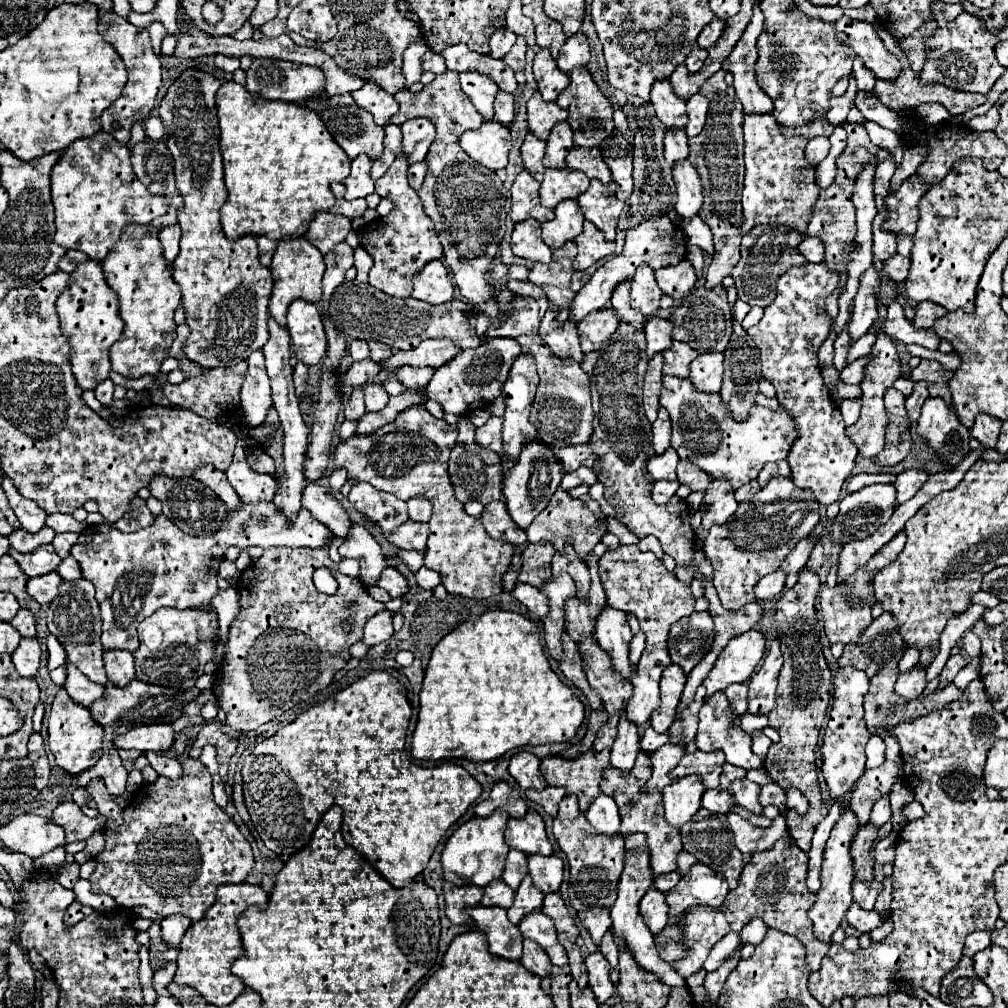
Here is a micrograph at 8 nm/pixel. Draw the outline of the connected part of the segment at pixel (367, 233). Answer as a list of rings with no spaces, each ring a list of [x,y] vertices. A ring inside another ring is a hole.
[[[394,123],[386,125],[384,145],[386,145],[386,149],[394,151],[396,161],[390,165],[386,175],[375,182],[375,192],[382,197],[392,199],[396,207],[392,209],[390,217],[380,217],[378,221],[360,227],[356,233],[358,233],[360,245],[374,259],[368,283],[374,285],[376,289],[382,289],[384,293],[388,293],[392,297],[410,297],[412,275],[422,265],[426,265],[428,261],[440,259],[442,257],[442,245],[438,243],[438,237],[436,237],[436,231],[434,231],[430,217],[422,209],[422,201],[420,201],[418,193],[408,185],[406,175],[408,175],[410,163],[406,161],[406,153],[402,153],[400,125],[394,125]]]

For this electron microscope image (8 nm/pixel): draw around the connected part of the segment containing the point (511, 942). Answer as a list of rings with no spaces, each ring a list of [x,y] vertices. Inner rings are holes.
[[[468,907],[468,915],[474,919],[480,931],[488,935],[490,953],[520,961],[522,957],[522,933],[516,925],[510,925],[506,917],[506,909],[502,907]]]

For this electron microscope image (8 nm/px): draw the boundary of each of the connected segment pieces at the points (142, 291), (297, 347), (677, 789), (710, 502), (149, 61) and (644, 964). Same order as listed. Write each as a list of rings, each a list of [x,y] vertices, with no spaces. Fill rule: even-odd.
[[[148,225],[128,227],[102,261],[102,269],[108,285],[118,295],[120,317],[124,321],[124,333],[110,349],[112,371],[128,379],[158,375],[162,361],[170,357],[170,345],[176,337],[174,311],[182,301],[180,287],[172,279],[172,271],[162,255],[158,237],[150,233]]]
[[[296,299],[288,307],[288,333],[294,355],[306,363],[316,365],[326,355],[326,331],[320,309],[314,303]]]
[[[686,775],[670,783],[662,791],[668,825],[682,829],[682,825],[686,825],[694,817],[694,813],[700,809],[702,793],[704,793],[704,785],[702,785],[702,779],[696,775]]]
[[[714,479],[706,489],[704,501],[700,505],[702,525],[696,529],[698,541],[706,539],[706,533],[710,531],[710,527],[726,523],[736,511],[736,505],[738,503],[734,499],[734,489],[730,487],[730,483],[724,479]]]
[[[108,11],[102,15],[100,25],[98,25],[100,35],[104,37],[104,41],[108,41],[118,55],[122,57],[126,71],[128,71],[128,83],[122,91],[122,95],[114,101],[114,105],[110,105],[110,109],[106,109],[106,113],[102,113],[100,123],[102,129],[106,133],[110,133],[118,143],[126,145],[130,139],[130,129],[134,123],[144,123],[150,115],[150,111],[154,109],[154,101],[156,101],[156,93],[162,81],[162,67],[160,67],[160,55],[154,53],[148,31],[144,27],[136,27],[132,23],[128,23],[126,19],[118,17],[116,13]]]
[[[632,833],[632,835],[624,837],[624,841],[626,841],[626,865],[624,865],[624,871],[622,871],[620,883],[618,883],[618,899],[616,899],[614,907],[610,909],[610,913],[612,913],[612,933],[626,943],[626,947],[632,953],[634,961],[642,969],[658,975],[658,979],[662,979],[662,983],[666,983],[668,987],[682,987],[682,985],[686,985],[686,981],[666,961],[660,959],[658,947],[654,943],[654,935],[646,927],[646,921],[644,921],[644,917],[638,909],[640,893],[646,893],[652,887],[652,879],[654,879],[654,875],[650,871],[650,865],[648,865],[648,847],[646,847],[644,839],[646,837],[642,833]]]

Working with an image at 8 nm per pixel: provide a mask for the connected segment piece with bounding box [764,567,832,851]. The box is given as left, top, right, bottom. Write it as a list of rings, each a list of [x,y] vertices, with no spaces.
[[[804,567],[798,573],[798,583],[782,593],[782,597],[776,603],[774,613],[774,631],[778,637],[782,637],[782,651],[784,651],[784,665],[782,673],[778,675],[778,691],[776,691],[776,709],[768,713],[768,725],[774,727],[780,733],[780,741],[768,749],[768,755],[764,759],[764,769],[768,775],[784,789],[798,789],[808,799],[810,809],[806,815],[788,811],[786,823],[788,831],[794,837],[794,841],[802,847],[802,851],[810,849],[812,833],[828,813],[820,783],[818,783],[818,765],[816,765],[816,751],[818,751],[818,735],[826,717],[826,711],[830,707],[830,669],[826,665],[826,659],[822,654],[820,645],[820,621],[816,615],[816,595],[820,591],[820,577],[818,573]]]

